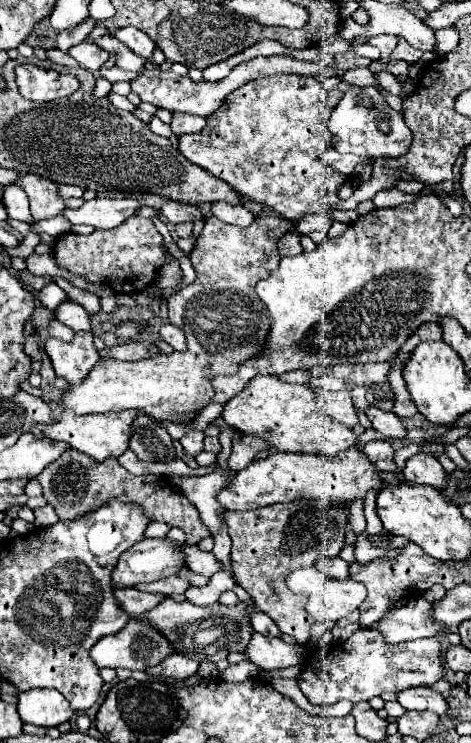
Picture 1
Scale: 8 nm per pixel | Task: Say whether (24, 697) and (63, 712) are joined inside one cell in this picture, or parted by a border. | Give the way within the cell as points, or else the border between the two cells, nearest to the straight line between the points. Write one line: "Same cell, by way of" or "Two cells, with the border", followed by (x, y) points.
Same cell, by way of (44, 702)

